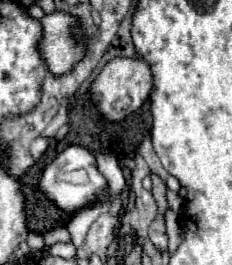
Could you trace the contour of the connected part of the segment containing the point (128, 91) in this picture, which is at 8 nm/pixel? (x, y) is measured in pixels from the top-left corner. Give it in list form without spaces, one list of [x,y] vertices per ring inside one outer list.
[[[112,58],[104,64],[100,74],[90,84],[90,98],[96,104],[96,110],[108,120],[108,122],[122,122],[128,114],[136,112],[146,100],[148,92],[152,90],[152,72],[148,64],[140,58]]]

